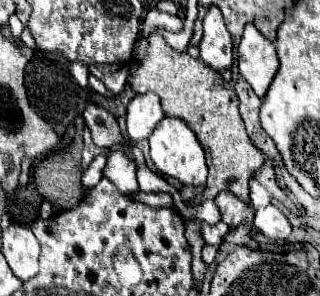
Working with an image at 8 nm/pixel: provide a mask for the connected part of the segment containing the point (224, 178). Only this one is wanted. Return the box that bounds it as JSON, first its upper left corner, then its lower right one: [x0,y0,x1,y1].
[130,35,266,205]

